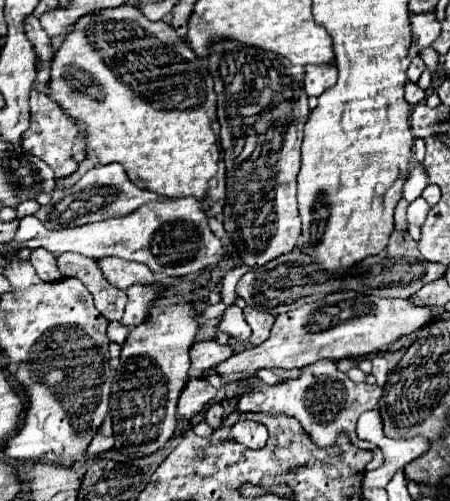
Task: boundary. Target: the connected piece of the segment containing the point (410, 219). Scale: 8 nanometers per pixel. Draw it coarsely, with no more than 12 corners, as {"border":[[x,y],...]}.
{"border":[[423,198],[409,202],[407,224],[421,226],[429,212]]}

